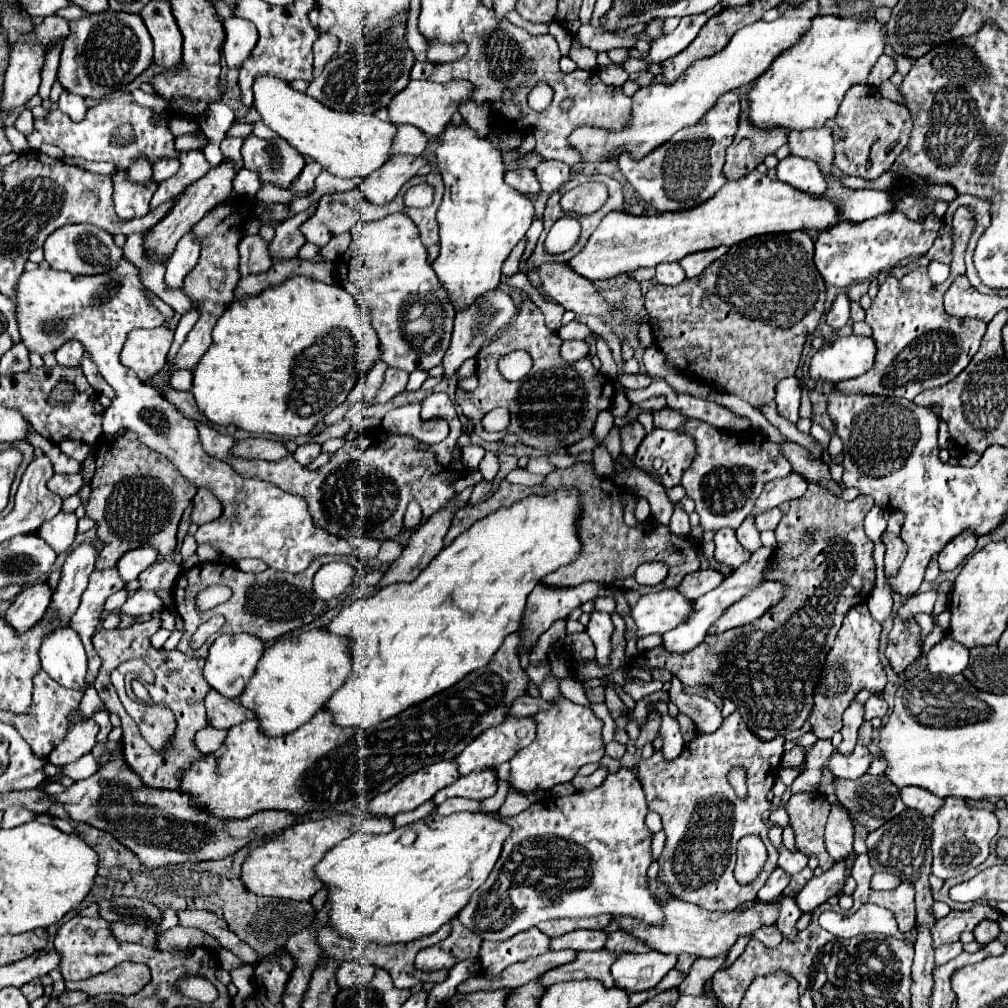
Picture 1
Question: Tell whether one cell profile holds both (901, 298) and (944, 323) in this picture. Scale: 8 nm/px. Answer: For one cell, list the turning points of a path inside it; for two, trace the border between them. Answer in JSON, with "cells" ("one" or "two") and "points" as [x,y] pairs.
{"cells":"one","points":[[919,316]]}

